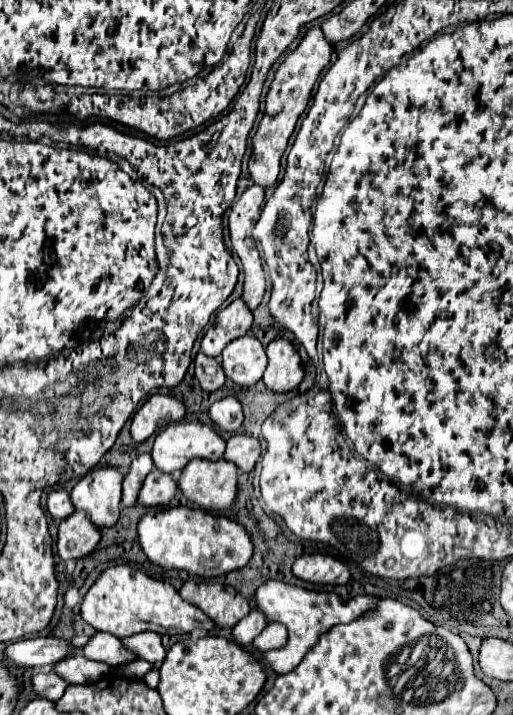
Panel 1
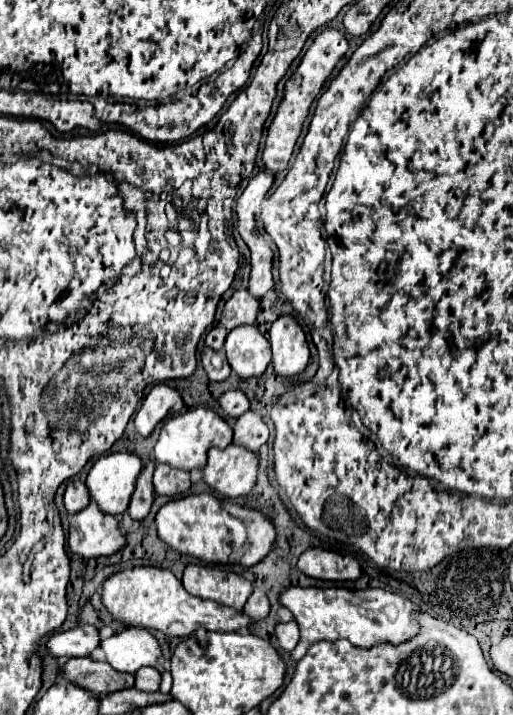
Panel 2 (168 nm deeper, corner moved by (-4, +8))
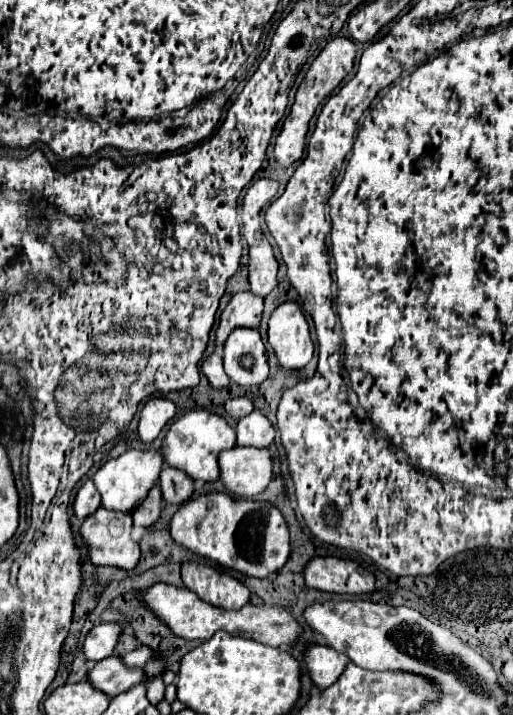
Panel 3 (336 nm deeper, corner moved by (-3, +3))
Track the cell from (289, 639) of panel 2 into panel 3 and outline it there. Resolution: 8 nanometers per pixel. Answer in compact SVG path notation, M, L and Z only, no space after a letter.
M307 645L303 653L303 661L307 663L311 679L319 687L329 687L339 679L341 671L345 669L345 663L349 663L349 657L325 645Z

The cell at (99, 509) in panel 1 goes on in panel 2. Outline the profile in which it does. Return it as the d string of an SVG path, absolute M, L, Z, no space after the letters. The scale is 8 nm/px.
M130 452L108 454L94 462L86 486L102 512L118 516L126 512L140 470L142 460Z

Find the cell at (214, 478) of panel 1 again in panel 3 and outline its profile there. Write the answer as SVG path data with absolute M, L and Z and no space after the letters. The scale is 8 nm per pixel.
M233 447L219 453L219 481L237 499L253 499L271 481L271 455L267 449Z

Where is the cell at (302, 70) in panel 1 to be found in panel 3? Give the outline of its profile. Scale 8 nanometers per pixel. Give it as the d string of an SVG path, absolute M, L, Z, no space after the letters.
M333 37L327 41L327 45L323 47L323 51L315 57L315 61L311 63L309 71L305 73L297 93L295 93L295 103L287 115L287 119L283 121L283 127L275 139L275 149L273 149L273 155L275 155L275 161L281 165L281 167L289 167L291 163L295 163L297 159L301 159L303 155L303 149L305 149L305 135L309 131L309 121L311 117L315 115L315 109L317 105L345 79L345 75L353 69L353 61L355 61L355 55L357 55L357 47L351 39L347 37Z

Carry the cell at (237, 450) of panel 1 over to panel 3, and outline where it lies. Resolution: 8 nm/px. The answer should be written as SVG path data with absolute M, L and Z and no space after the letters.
M257 409L237 423L237 445L269 447L273 443L273 437L275 429L271 427L269 419Z

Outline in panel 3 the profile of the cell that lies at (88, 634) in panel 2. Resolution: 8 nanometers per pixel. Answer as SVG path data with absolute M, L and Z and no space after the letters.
M97 623L85 637L83 655L87 661L101 661L115 651L121 627L117 623Z

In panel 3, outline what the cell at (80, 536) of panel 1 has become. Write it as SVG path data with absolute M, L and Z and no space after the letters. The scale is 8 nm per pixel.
M99 507L95 513L91 513L81 529L81 539L83 545L87 547L87 555L89 561L93 565L113 565L113 567L121 567L121 569L133 569L139 561L139 545L131 539L131 513L117 513L117 511L109 511L105 507Z

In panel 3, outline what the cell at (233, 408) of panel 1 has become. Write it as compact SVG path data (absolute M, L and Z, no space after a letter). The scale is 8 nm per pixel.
M233 397L233 399L229 399L225 403L225 411L227 411L229 417L241 419L241 417L245 417L245 415L249 415L253 411L253 403L249 399L245 399L245 397Z

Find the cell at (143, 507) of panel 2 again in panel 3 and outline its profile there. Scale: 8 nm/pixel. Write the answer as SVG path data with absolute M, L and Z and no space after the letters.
M153 485L149 495L145 497L145 501L133 509L133 525L141 525L141 527L149 527L159 519L163 501L161 501L161 491L159 485Z

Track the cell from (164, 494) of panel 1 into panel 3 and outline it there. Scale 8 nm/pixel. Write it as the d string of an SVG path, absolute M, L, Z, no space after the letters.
M165 467L161 471L159 487L165 503L173 503L173 505L181 505L193 495L193 479L189 479L189 475L185 475L183 471L171 467Z

